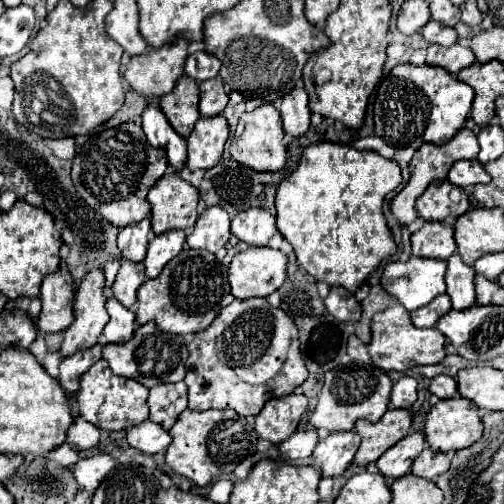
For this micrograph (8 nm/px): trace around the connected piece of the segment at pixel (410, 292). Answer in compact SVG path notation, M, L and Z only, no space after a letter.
M412 256L408 262L388 262L382 272L384 288L412 312L446 292L446 262Z

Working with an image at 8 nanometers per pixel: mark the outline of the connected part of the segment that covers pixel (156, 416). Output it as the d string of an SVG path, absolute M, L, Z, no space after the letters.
M158 384L150 390L148 406L150 406L150 420L156 424L162 424L166 430L170 430L180 416L182 410L186 410L186 384Z

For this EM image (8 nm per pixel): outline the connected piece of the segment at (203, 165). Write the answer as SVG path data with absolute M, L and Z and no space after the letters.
M222 114L212 118L200 118L192 134L188 136L188 168L192 172L214 168L222 158L228 136L230 128Z

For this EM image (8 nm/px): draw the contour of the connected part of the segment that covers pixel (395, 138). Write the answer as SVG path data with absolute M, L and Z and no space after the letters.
M398 64L396 68L392 68L388 78L382 78L374 92L372 110L376 136L392 148L412 146L416 150L424 142L440 146L448 142L456 134L456 130L462 128L472 108L472 100L472 88L452 78L444 68L428 64Z

